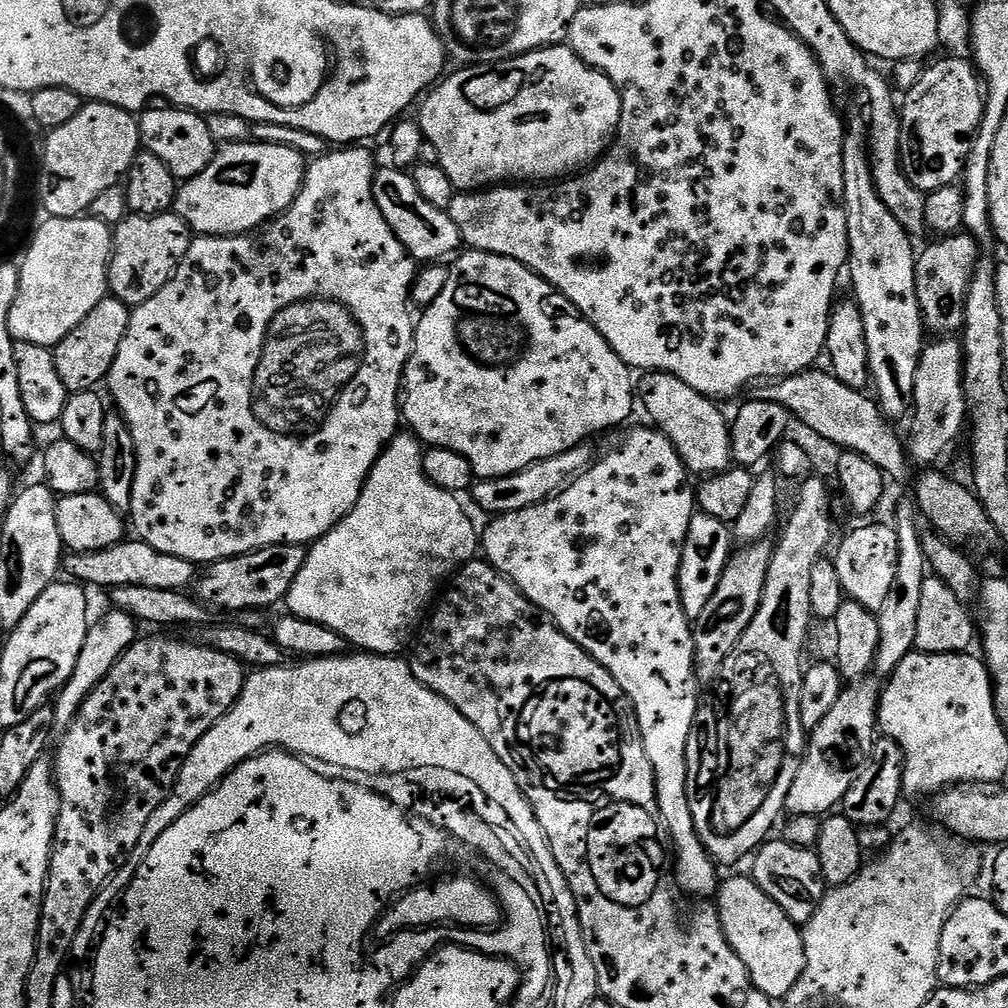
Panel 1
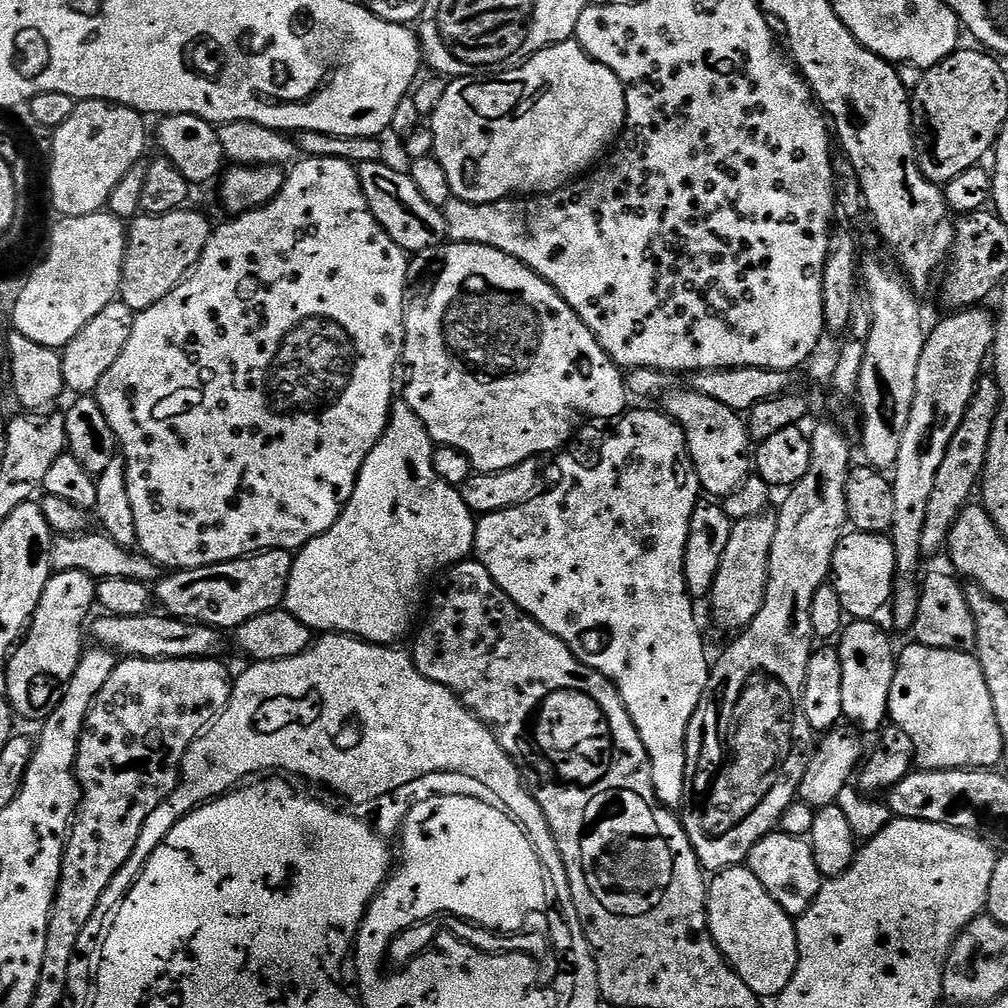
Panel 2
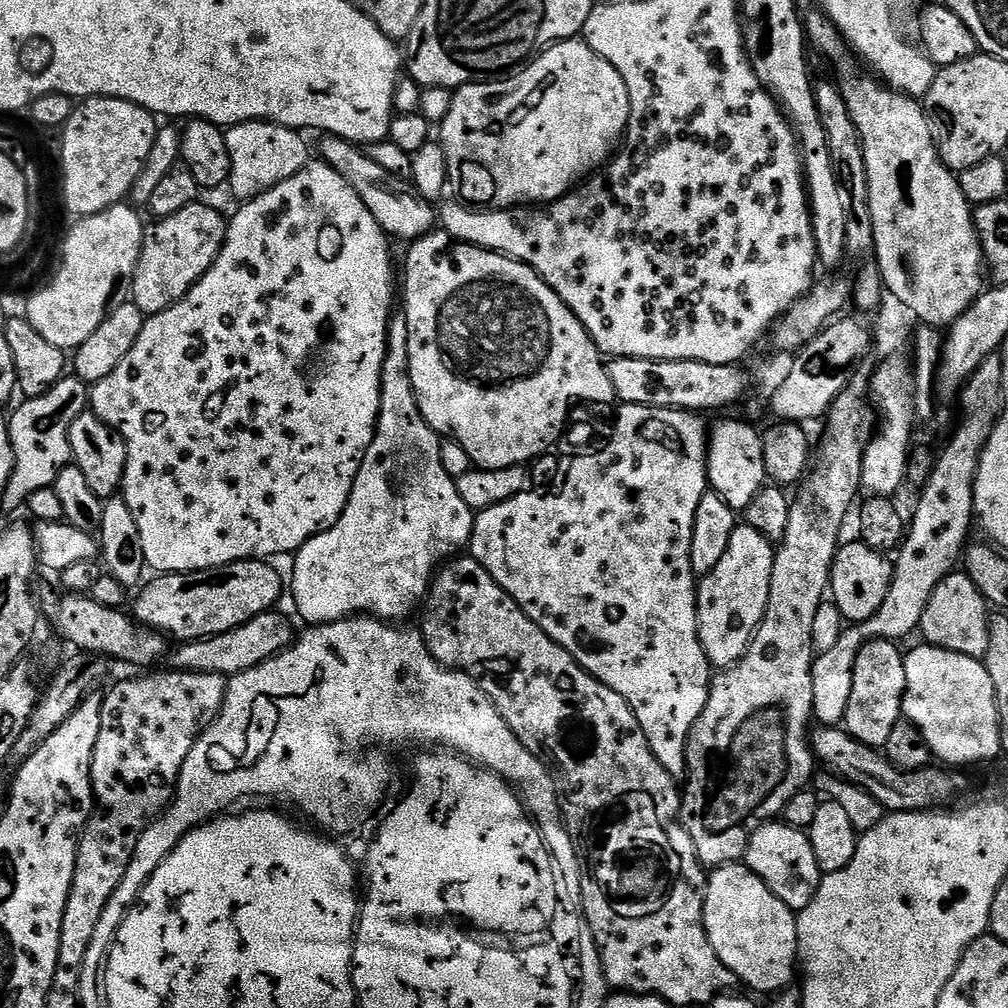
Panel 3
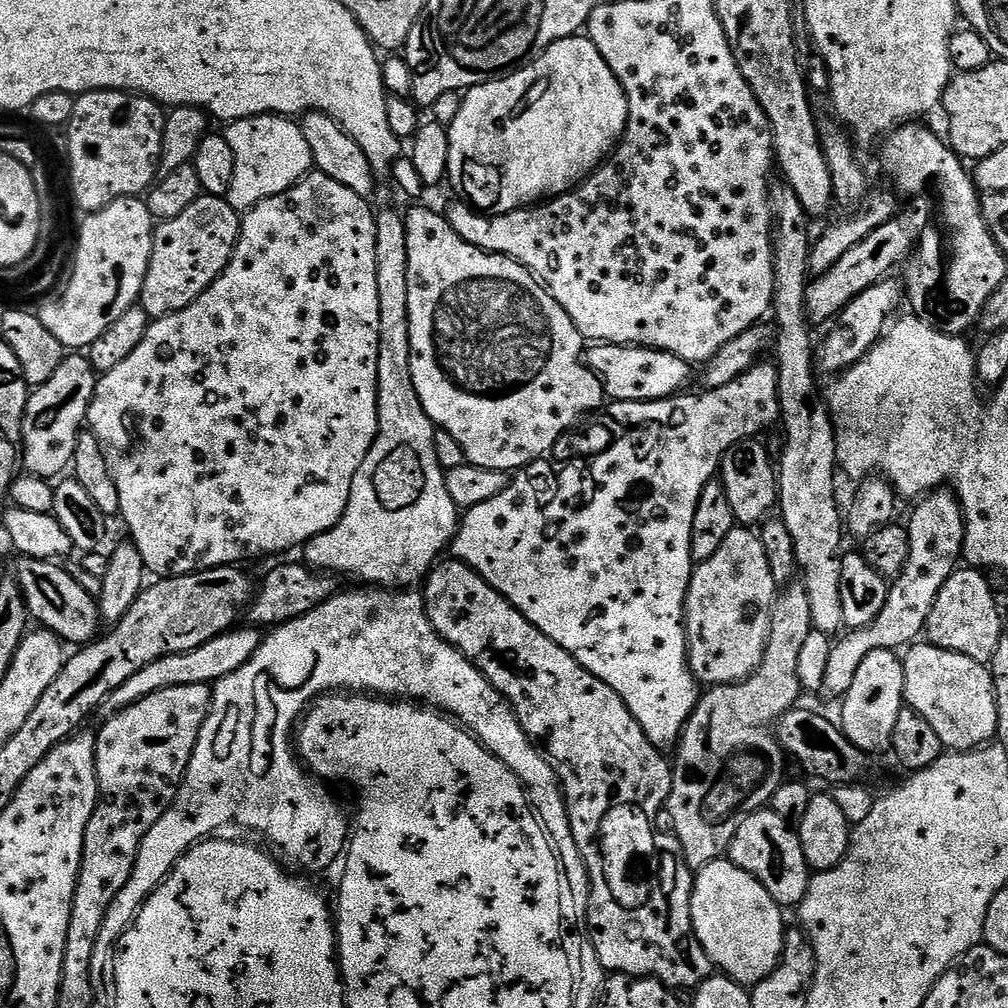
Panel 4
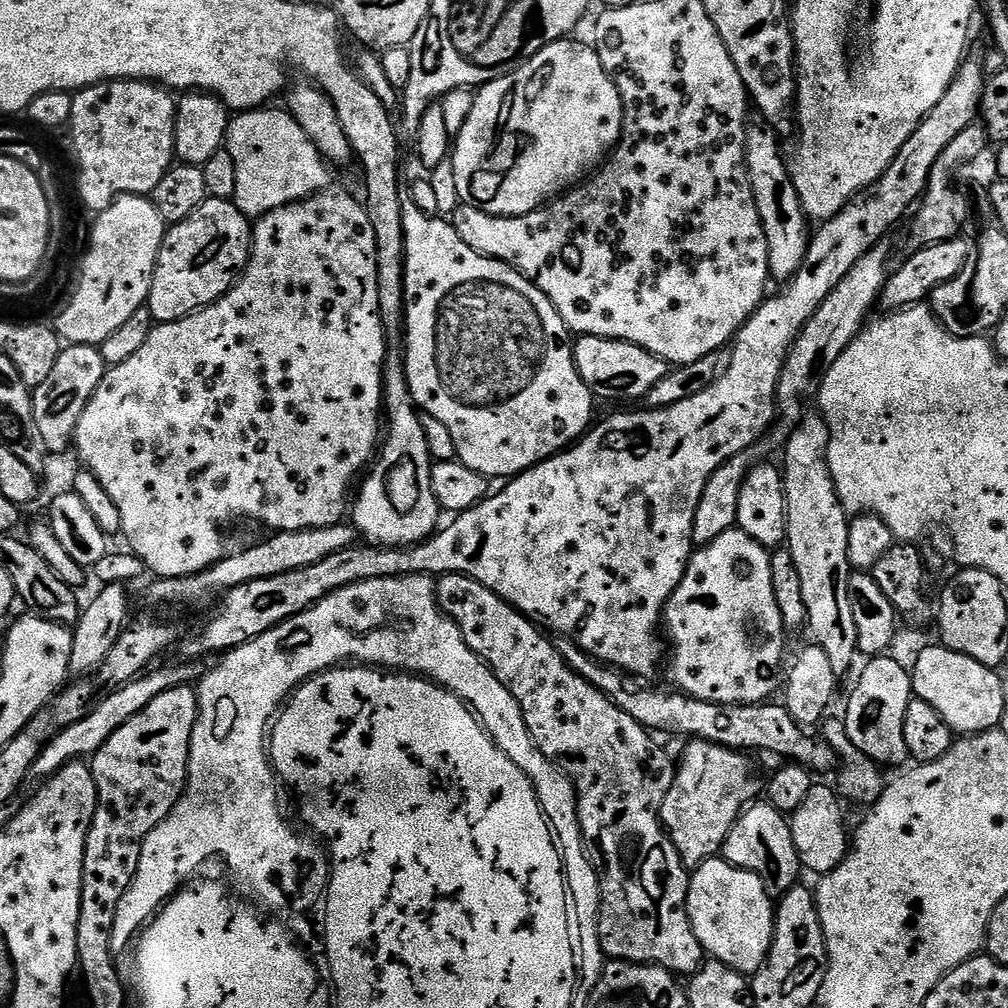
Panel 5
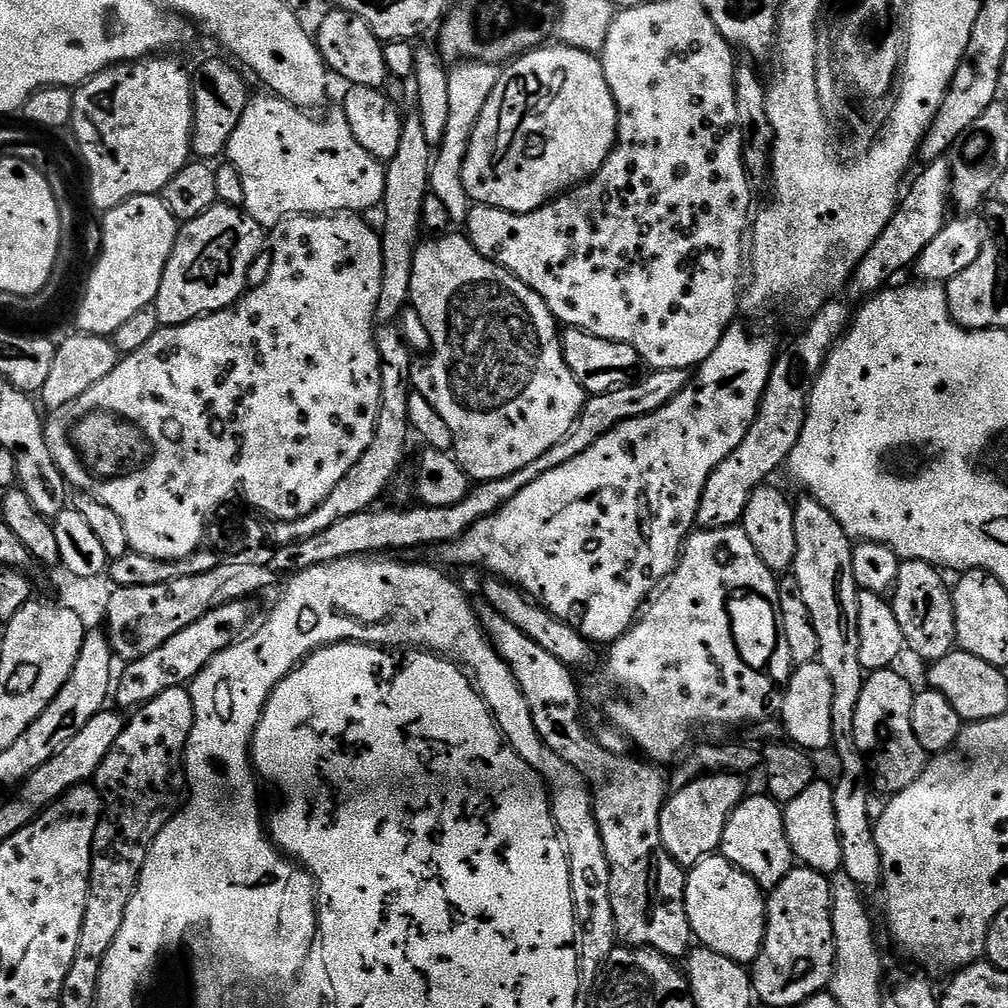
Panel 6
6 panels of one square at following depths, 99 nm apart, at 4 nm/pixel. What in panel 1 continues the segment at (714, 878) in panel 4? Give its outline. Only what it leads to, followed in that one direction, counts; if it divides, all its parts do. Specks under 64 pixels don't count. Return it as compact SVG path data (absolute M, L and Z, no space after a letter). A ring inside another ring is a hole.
M751 875L732 876L728 881L721 883L718 888L718 911L720 921L724 927L724 937L730 942L730 946L742 958L754 986L762 990L772 1001L783 1001L794 990L794 982L802 978L802 970L806 966L806 954L804 953L804 937L798 925L782 911L778 902L774 902L759 886Z

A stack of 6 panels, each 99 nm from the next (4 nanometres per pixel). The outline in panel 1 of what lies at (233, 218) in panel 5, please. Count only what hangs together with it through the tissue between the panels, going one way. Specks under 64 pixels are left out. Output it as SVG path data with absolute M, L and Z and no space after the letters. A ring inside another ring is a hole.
M175 211L157 216L130 214L115 225L112 234L112 257L108 263L109 293L127 304L129 309L145 304L175 274L182 258L186 258L186 250L190 250L193 239L192 229Z

